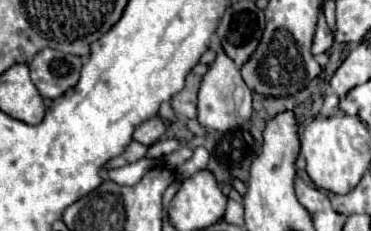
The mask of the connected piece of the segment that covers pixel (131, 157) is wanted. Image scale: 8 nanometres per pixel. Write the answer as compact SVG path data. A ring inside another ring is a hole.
M130 142L128 146L126 146L126 150L120 154L120 156L116 156L116 158L112 158L112 160L108 160L108 164L104 166L106 170L112 170L112 168L118 168L118 166L124 166L124 164L132 164L132 162L138 162L140 158L144 158L144 154L146 154L146 146L142 146L142 144L138 144L138 142Z

